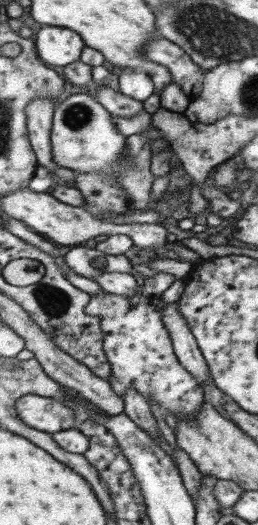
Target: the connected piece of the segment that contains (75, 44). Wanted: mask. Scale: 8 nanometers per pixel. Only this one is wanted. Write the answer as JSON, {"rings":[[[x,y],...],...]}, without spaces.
{"rings":[[[42,25],[33,35],[37,56],[46,66],[64,67],[78,61],[85,46],[78,33],[62,27]]]}

